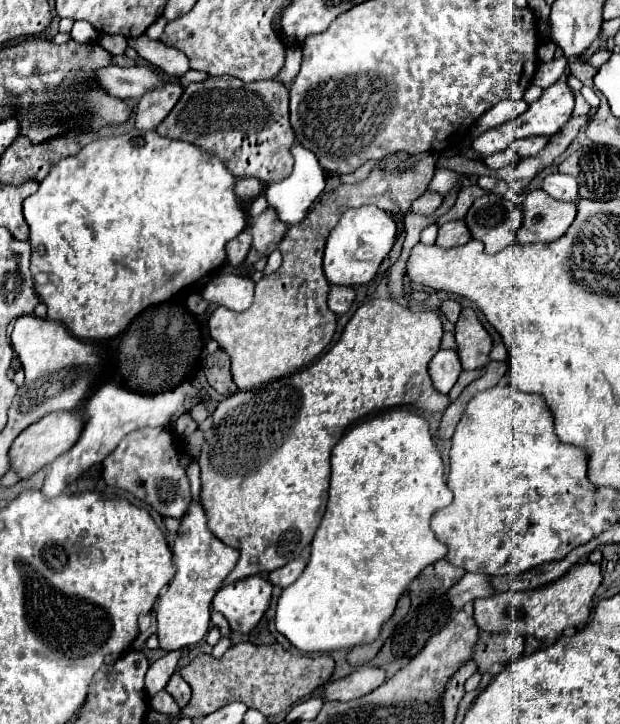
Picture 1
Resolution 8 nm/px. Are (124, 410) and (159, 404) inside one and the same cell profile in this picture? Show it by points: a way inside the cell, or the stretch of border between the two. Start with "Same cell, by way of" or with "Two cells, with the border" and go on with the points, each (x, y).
Same cell, by way of (141, 409)

